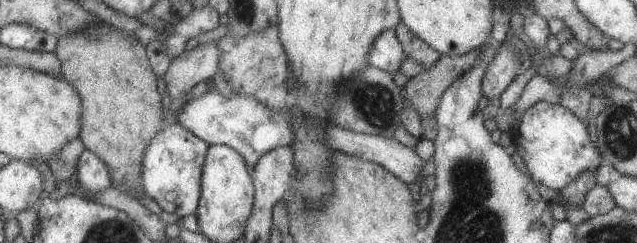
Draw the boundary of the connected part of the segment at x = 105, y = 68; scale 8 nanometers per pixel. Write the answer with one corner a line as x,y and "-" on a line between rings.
99,25
99,37
87,37
87,33
69,33
56,38
55,55
59,60
62,77
73,85
81,99
81,119
79,119
79,139
84,149
95,153
101,163
109,170
111,186
131,197
138,199
145,195
141,187
141,159
149,141
161,131
163,109
161,99
155,87
156,76
151,72
145,56
145,47
138,40
115,26

